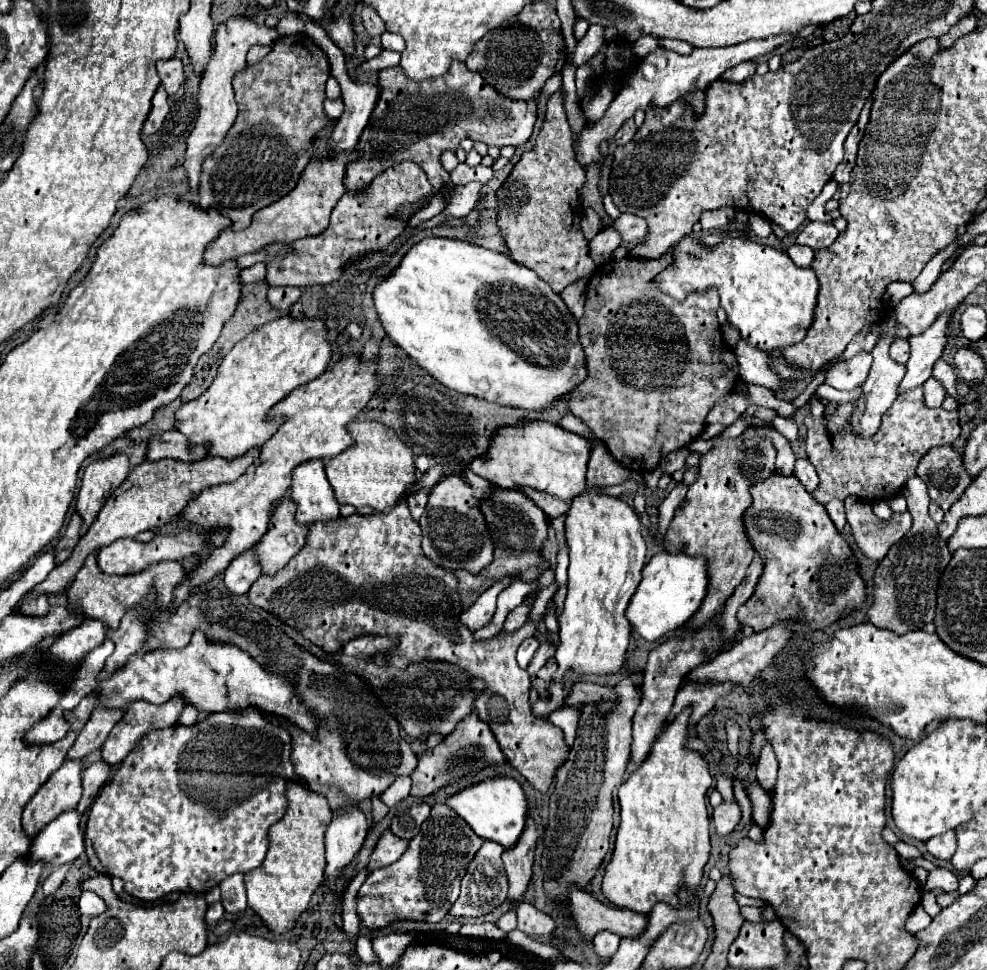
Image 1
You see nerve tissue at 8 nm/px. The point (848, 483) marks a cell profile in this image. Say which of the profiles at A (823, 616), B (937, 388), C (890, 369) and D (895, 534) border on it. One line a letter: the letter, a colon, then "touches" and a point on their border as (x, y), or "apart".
A: touches (817, 500)
B: touches (924, 403)
C: touches (879, 424)
D: touches (859, 497)

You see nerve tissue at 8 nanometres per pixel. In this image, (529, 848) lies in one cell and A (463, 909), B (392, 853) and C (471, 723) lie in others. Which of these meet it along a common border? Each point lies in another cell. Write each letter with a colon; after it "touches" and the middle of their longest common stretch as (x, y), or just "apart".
A: touches (505, 873)
B: apart
C: apart

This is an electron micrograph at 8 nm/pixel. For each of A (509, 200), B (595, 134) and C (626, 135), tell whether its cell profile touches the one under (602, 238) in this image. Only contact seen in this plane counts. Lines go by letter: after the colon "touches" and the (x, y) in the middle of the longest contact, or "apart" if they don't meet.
A: touches (589, 254)
B: apart
C: apart

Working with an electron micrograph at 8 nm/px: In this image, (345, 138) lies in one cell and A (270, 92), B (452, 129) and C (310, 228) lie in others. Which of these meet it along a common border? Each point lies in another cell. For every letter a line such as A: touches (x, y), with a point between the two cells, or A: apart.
A: touches (320, 50)
B: touches (370, 115)
C: touches (340, 153)

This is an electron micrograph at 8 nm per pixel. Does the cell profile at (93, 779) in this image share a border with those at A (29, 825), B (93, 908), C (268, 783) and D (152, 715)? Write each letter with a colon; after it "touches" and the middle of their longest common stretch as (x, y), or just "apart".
A: touches (81, 787)
B: apart
C: touches (100, 789)
D: touches (107, 762)

